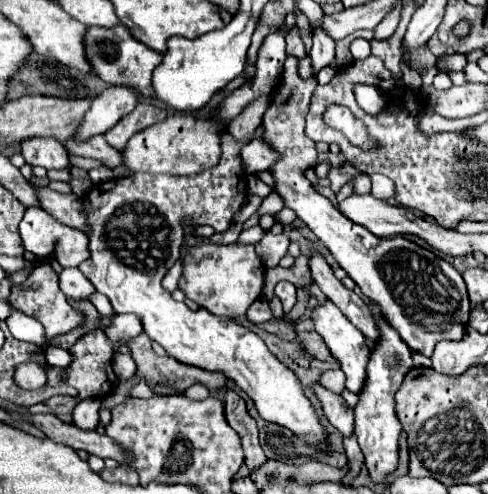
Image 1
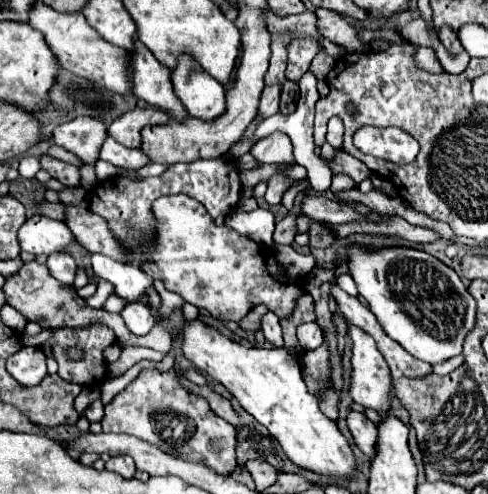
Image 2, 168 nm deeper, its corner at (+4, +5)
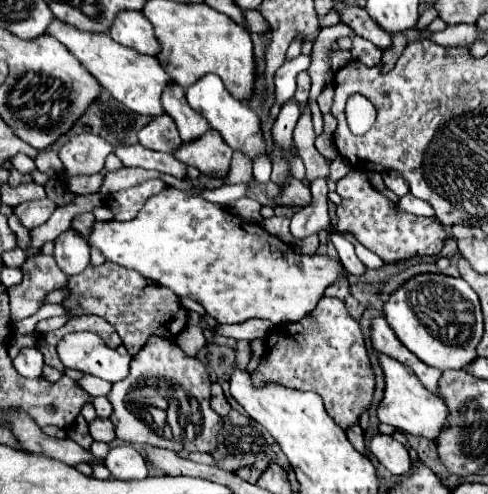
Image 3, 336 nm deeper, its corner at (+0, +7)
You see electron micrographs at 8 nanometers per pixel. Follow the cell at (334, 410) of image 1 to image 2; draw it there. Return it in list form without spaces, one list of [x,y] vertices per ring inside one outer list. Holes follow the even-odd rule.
[[[349,409],[345,423],[347,423],[347,427],[349,427],[351,435],[353,435],[355,445],[357,445],[367,457],[373,455],[373,451],[375,451],[375,435],[377,435],[375,425],[373,425],[363,413],[353,411],[353,409]]]

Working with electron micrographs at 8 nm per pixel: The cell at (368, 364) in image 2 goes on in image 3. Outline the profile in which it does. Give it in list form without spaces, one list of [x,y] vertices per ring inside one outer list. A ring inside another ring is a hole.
[[[379,353],[379,361],[385,371],[385,383],[387,383],[385,397],[377,409],[379,421],[393,425],[401,433],[421,435],[435,443],[441,429],[447,425],[447,417],[449,417],[447,405],[439,397],[435,397],[431,391],[427,391],[415,377],[415,373],[411,373],[411,369],[407,369],[407,365],[387,359],[387,357],[381,357],[381,353]]]

